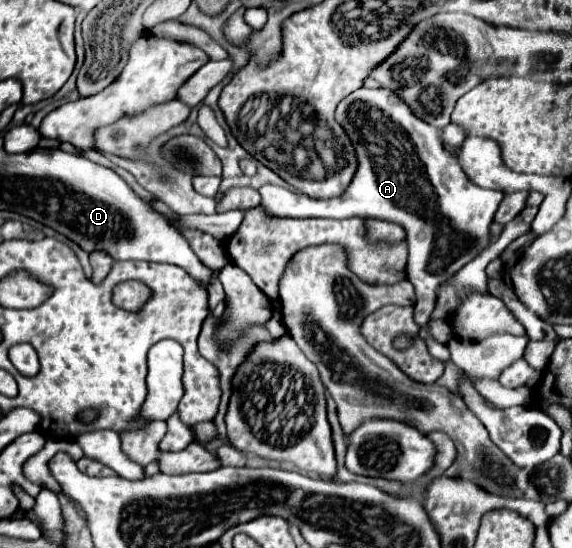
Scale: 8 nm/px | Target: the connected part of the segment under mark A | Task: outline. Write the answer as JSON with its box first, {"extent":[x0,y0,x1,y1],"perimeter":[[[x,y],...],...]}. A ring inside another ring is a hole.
{"extent":[260,88,504,361],"perimeter":[[[360,88],[352,92],[338,104],[336,122],[348,132],[360,162],[348,190],[332,200],[304,202],[302,192],[264,184],[260,188],[262,206],[270,214],[282,218],[344,220],[358,216],[402,226],[410,250],[406,272],[418,296],[414,320],[420,326],[419,336],[425,340],[434,358],[449,361],[448,347],[432,346],[426,326],[434,310],[436,290],[492,244],[490,224],[504,194],[472,184],[468,176],[464,176],[460,164],[444,150],[444,144],[438,138],[438,128],[414,116],[408,104],[388,88]]]}

